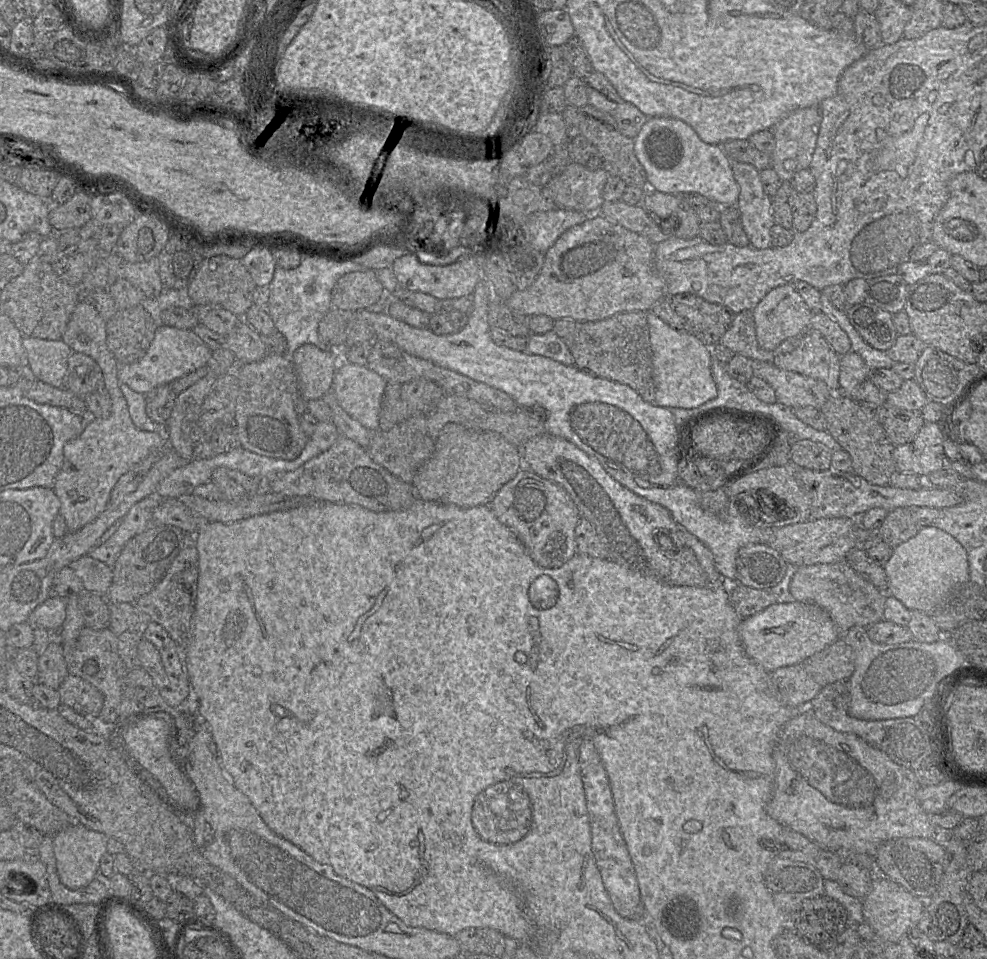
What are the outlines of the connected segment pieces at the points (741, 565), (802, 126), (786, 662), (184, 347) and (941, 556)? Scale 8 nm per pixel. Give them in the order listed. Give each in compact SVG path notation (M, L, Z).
M748 544L736 558L737 583L756 589L769 589L785 575L788 562L767 544Z
M820 104L819 105L814 105L810 107L805 107L805 108L799 108L796 109L790 113L788 113L786 116L784 116L772 129L767 129L767 130L772 130L774 133L774 138L775 138L775 147L773 151L771 152L771 165L770 167L777 173L777 175L780 177L782 181L791 181L793 176L800 170L802 169L809 169L809 165L812 160L812 156L816 147L816 141L820 129L820 124L822 120L822 114L821 114L821 109L820 109Z
M797 600L791 603L776 602L761 612L743 618L738 625L738 635L746 654L768 672L781 667L800 664L842 636L828 611L817 604Z
M159 325L144 357L132 364L118 364L117 375L120 383L126 384L137 393L146 395L156 387L169 385L172 381L206 366L211 354L209 347L192 330Z
M924 526L918 533L896 546L890 559L884 564L888 577L888 594L897 598L909 610L919 610L934 616L952 599L953 594L970 580L967 552L950 534L934 526Z

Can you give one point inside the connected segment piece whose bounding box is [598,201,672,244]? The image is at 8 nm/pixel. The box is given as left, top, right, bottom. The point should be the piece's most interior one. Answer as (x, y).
(636, 218)

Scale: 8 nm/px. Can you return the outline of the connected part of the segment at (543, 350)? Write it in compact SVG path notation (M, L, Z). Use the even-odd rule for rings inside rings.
M553 330L542 335L530 334L526 351L523 352L544 356L565 366L575 365L570 350Z

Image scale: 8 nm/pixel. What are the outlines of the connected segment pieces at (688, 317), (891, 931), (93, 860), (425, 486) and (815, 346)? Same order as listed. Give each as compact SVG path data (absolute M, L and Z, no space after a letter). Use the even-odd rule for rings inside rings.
M690 293L665 298L670 299L673 310L690 325L690 333L709 348L719 343L736 315L726 306Z
M886 877L874 878L870 893L863 899L864 922L886 943L899 943L908 931L917 927L925 915L926 902Z
M74 823L52 836L52 847L56 859L56 869L60 882L70 890L88 886L98 872L101 857L106 852L107 837Z
M448 423L440 431L432 456L421 466L411 483L417 496L426 501L452 504L462 508L488 505L498 490L524 467L520 448L494 431L475 431Z
M808 328L796 349L776 356L772 363L780 369L823 381L833 392L839 390L840 356L822 334Z

